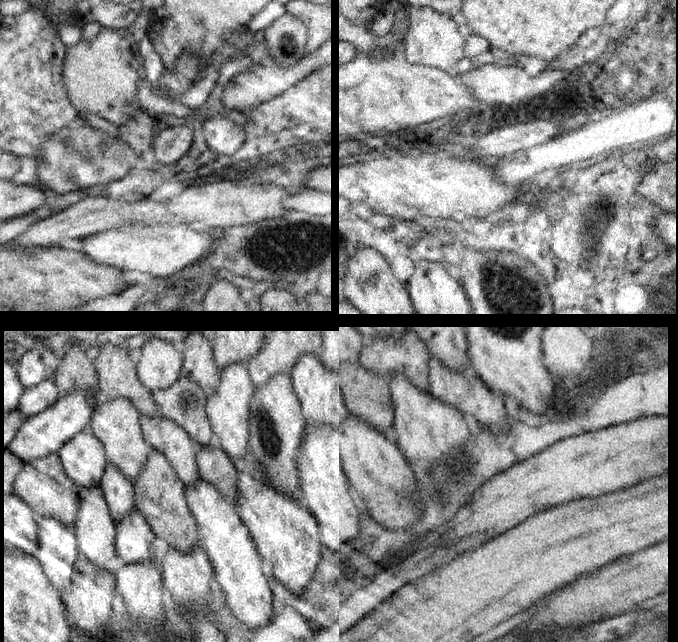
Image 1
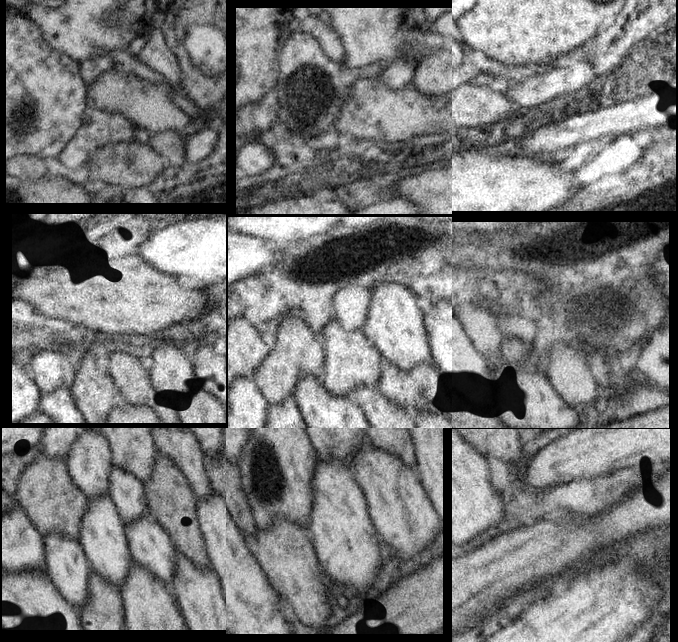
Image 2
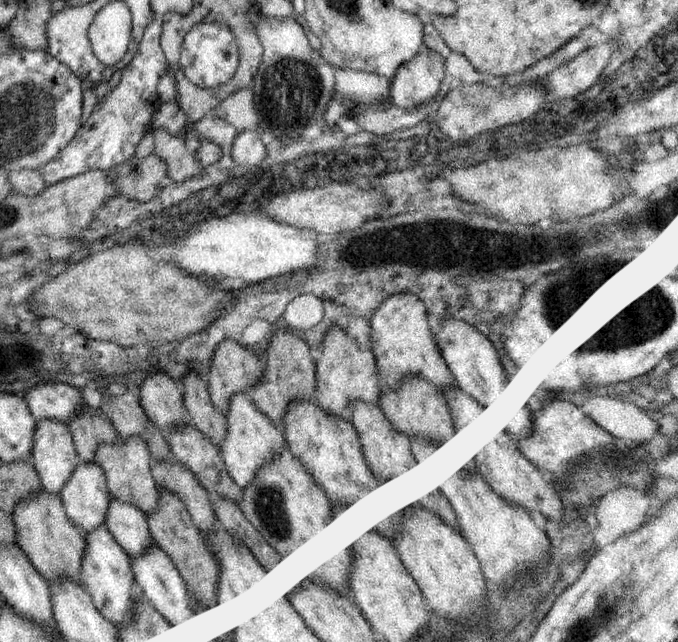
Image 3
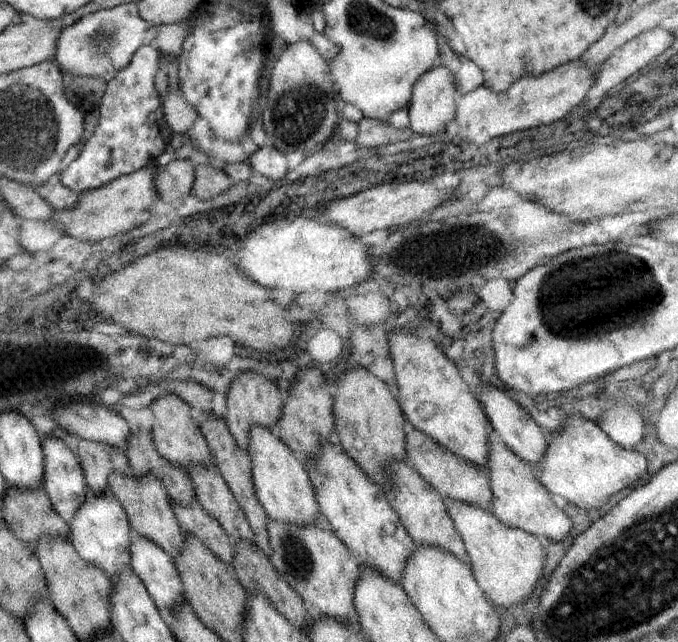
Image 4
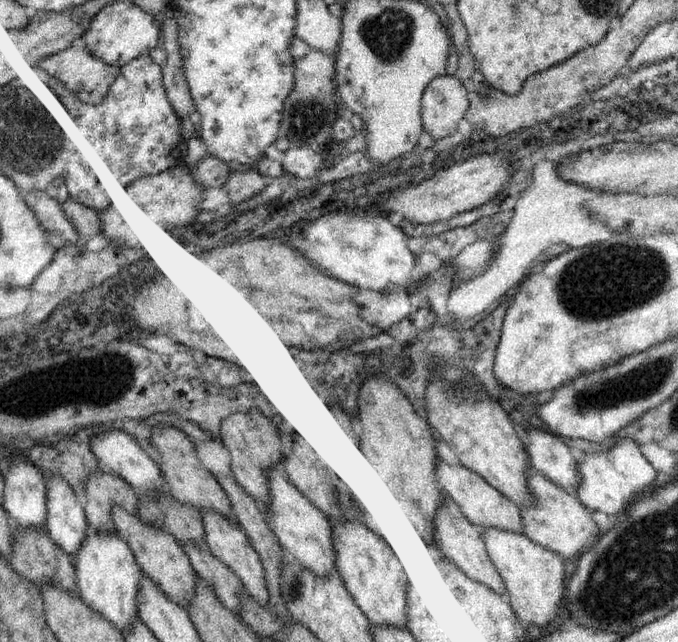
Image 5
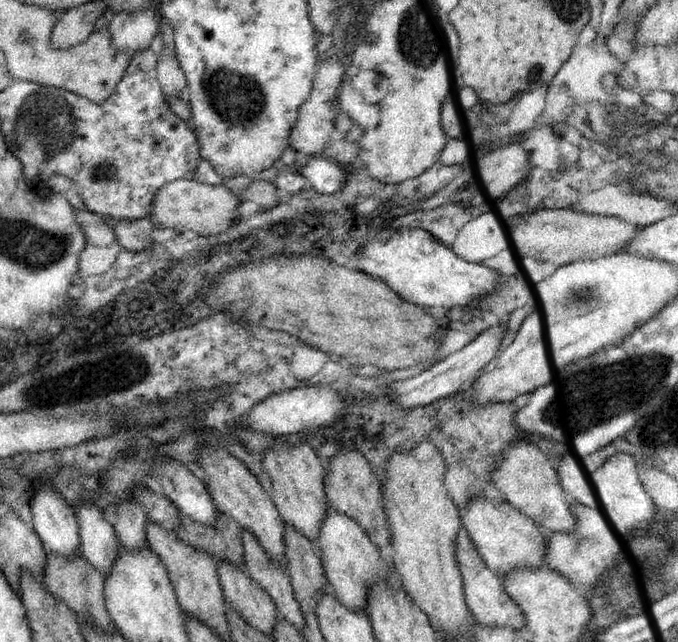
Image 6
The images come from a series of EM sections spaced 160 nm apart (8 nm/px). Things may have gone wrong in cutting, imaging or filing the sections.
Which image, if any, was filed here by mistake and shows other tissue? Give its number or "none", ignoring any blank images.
none

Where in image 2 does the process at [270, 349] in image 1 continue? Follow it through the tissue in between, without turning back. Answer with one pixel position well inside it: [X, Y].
[297, 353]

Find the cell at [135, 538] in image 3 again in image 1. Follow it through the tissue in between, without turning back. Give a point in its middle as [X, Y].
[118, 491]

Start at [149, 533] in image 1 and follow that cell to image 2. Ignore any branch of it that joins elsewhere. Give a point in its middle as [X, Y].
[149, 545]

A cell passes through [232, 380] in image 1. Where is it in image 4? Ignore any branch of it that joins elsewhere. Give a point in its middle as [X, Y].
[281, 483]

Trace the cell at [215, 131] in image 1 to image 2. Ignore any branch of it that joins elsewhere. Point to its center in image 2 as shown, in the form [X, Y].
[254, 158]

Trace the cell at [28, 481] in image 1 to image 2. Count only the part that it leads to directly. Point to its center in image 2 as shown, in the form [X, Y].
[54, 503]

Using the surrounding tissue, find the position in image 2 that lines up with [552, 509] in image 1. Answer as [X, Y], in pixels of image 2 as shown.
[553, 503]

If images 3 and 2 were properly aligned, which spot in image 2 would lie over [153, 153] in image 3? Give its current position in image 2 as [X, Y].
[162, 148]

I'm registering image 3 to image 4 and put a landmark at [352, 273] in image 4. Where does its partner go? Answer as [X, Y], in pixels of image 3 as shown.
[352, 268]

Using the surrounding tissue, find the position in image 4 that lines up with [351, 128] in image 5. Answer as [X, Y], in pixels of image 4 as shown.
[342, 135]

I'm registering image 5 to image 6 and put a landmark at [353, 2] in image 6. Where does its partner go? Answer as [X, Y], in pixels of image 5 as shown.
[338, 0]

